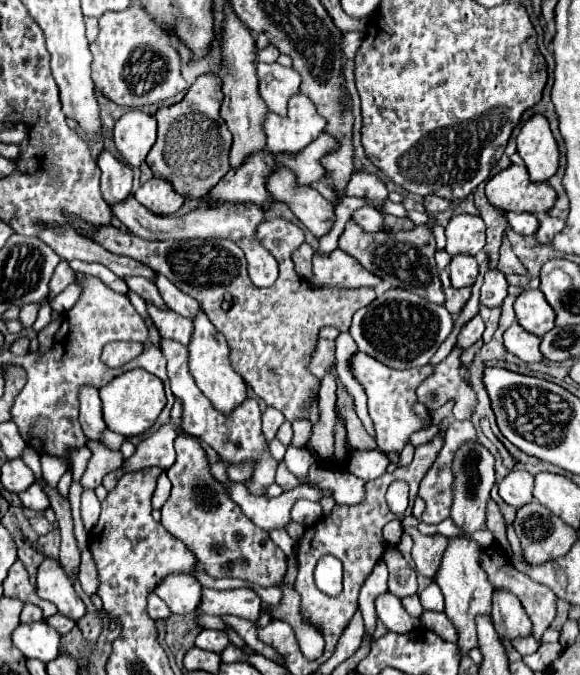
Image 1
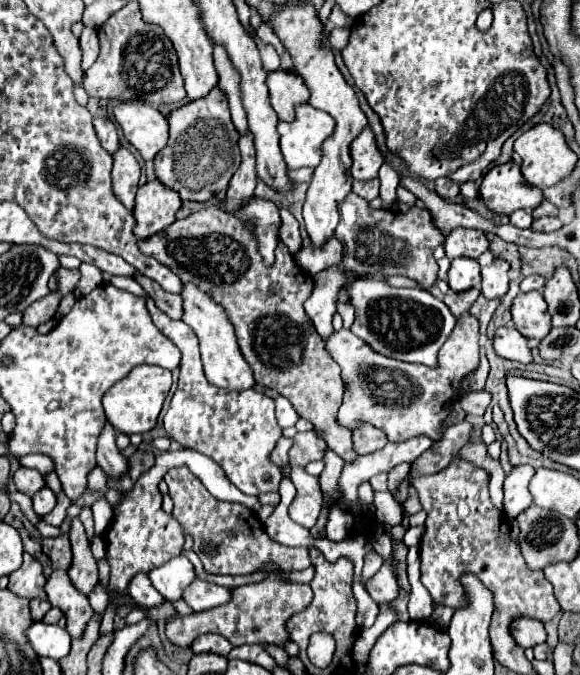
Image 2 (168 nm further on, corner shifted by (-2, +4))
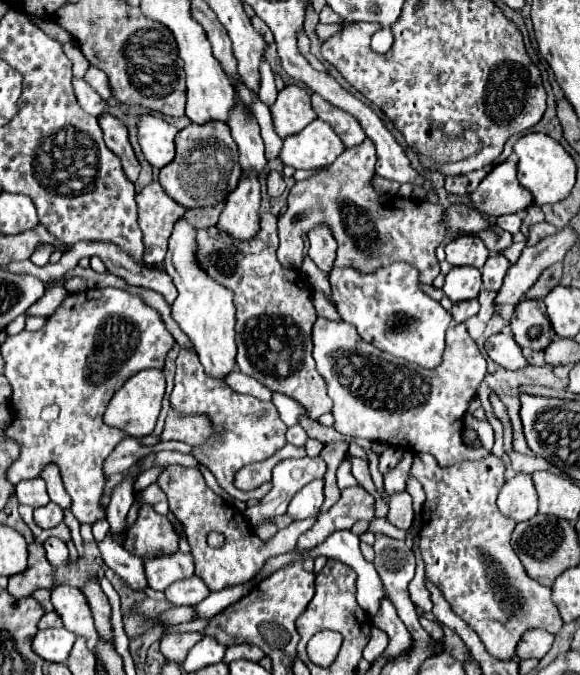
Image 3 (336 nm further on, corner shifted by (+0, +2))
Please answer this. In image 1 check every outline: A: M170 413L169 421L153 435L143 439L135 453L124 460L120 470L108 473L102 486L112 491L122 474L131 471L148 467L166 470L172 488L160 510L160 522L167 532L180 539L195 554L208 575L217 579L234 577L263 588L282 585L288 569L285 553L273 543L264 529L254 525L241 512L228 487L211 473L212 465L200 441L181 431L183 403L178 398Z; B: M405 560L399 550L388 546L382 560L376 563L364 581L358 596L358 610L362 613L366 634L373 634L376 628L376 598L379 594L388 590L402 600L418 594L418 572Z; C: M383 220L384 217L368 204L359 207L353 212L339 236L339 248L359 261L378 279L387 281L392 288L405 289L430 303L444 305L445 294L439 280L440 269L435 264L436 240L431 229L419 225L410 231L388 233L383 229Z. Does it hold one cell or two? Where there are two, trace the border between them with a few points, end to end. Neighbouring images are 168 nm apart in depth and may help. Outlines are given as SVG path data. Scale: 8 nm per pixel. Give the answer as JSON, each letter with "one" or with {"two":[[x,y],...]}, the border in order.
{"A":{"two":[[180,430],[173,442],[175,459],[166,470]]},"B":{"two":[[381,560],[387,567],[388,589]]},"C":{"two":[[350,220],[367,232],[384,230]]}}

